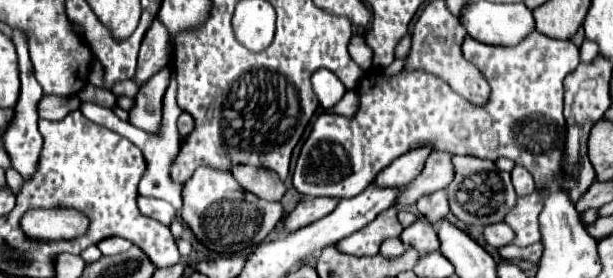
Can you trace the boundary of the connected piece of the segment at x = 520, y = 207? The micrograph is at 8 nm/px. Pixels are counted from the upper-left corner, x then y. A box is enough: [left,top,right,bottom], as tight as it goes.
[505,193,543,247]

